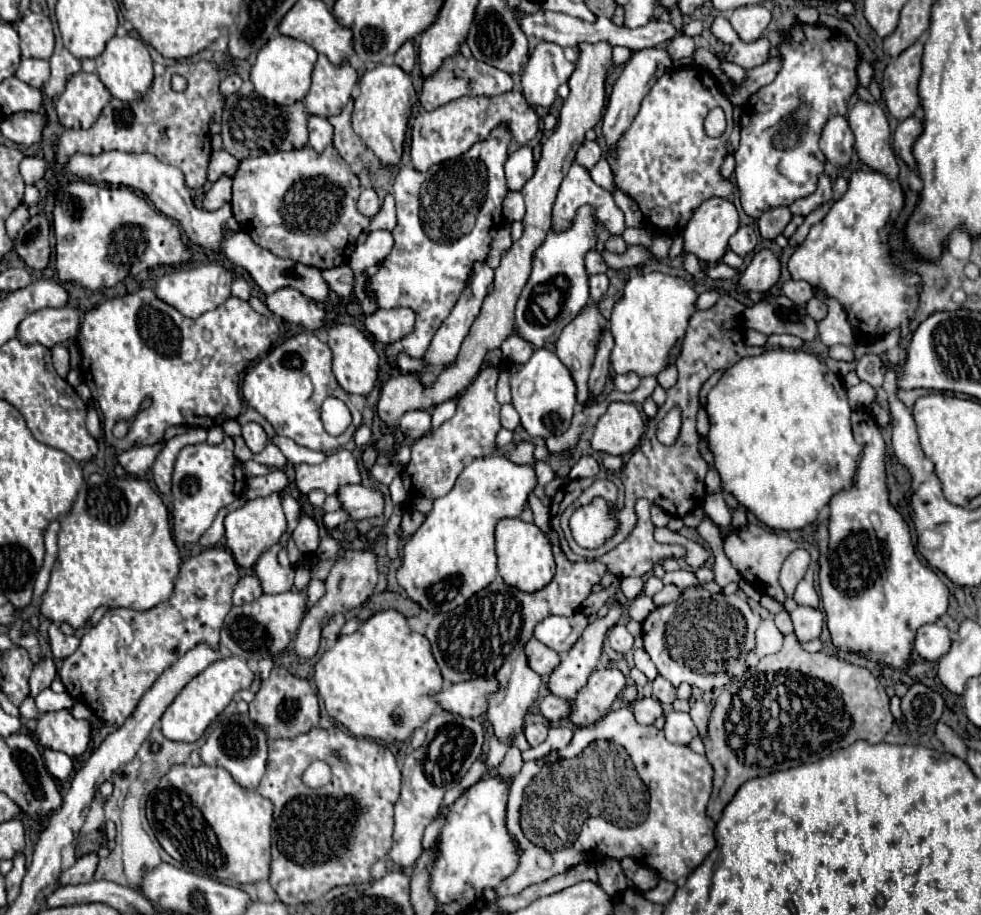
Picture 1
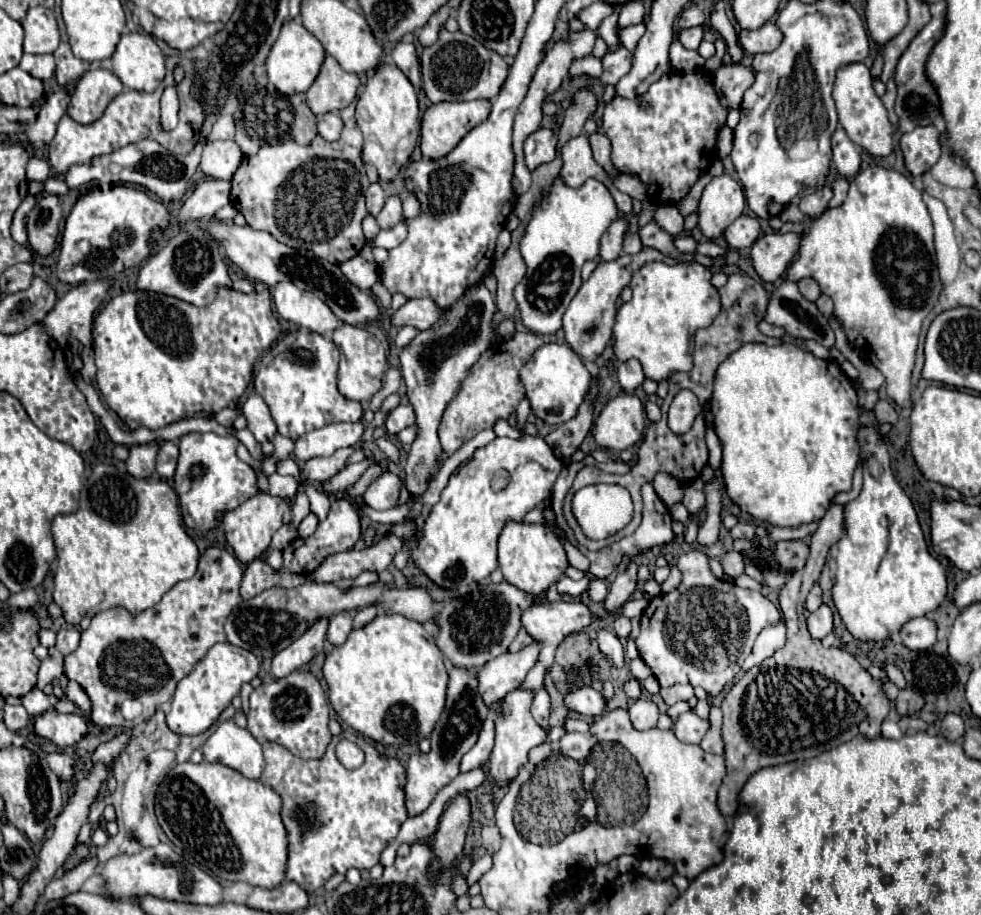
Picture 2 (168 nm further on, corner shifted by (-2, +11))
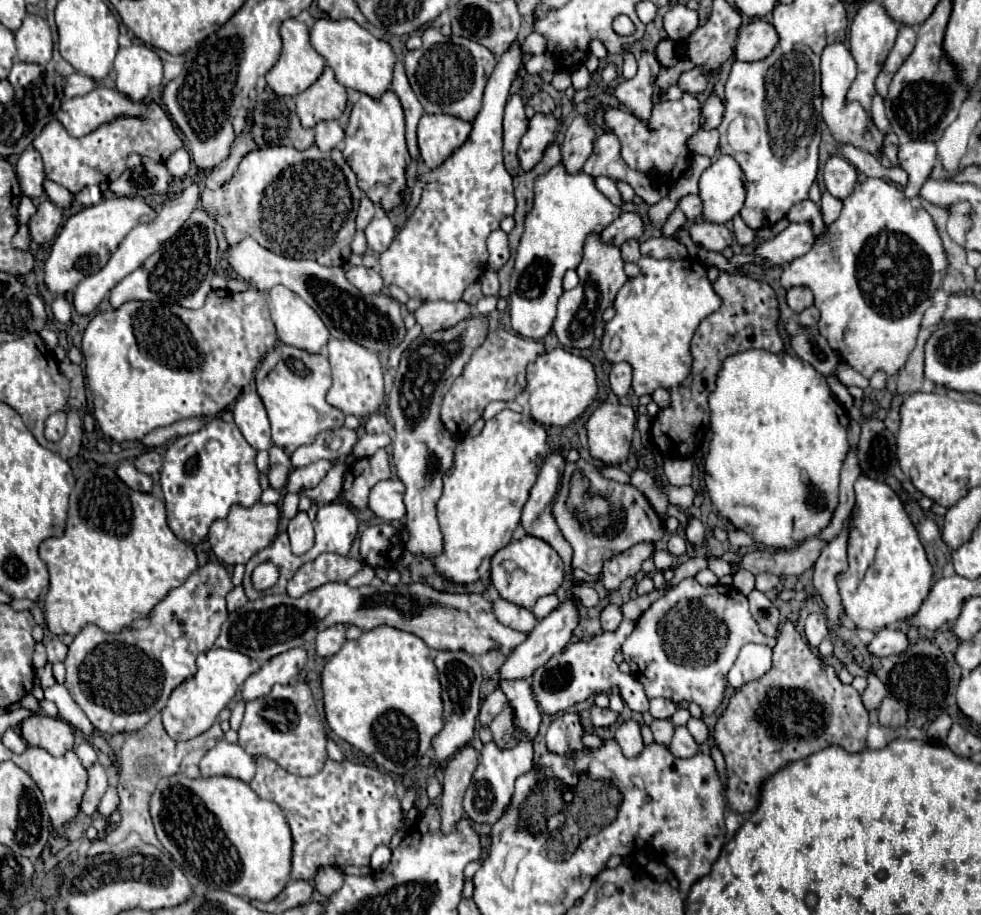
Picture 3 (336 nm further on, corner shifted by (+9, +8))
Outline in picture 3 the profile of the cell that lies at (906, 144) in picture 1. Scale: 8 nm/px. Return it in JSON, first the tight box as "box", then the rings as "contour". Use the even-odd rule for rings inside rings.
{"box":[898,141,936,197],"contour":[[[908,141],[898,149],[900,167],[908,173],[908,185],[904,189],[906,197],[916,197],[920,193],[922,183],[928,179],[934,161],[936,161],[936,145],[924,141]]]}

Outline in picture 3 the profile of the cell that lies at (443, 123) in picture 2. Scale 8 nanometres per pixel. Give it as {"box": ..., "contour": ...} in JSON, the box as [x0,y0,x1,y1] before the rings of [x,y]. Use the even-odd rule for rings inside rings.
{"box":[418,113,472,169],"contour":[[[424,113],[418,123],[418,149],[428,169],[438,167],[454,149],[458,149],[472,129],[470,121],[464,121],[446,113]]]}

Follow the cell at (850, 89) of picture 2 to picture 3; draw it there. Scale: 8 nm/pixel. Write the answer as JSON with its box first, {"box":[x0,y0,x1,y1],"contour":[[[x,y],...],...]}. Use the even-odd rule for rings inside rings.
{"box":[822,43,882,153],"contour":[[[832,43],[822,53],[822,119],[828,125],[832,137],[842,145],[854,145],[862,151],[876,153],[882,147],[882,133],[874,125],[872,117],[860,103],[852,103],[846,99],[848,87],[856,79],[856,61],[846,49],[844,43]]]}

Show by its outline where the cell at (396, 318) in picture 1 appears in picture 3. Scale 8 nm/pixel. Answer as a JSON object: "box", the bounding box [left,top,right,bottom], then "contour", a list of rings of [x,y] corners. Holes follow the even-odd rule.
{"box":[412,301,470,335],"contour":[[[426,301],[418,309],[412,311],[416,317],[416,323],[422,327],[424,335],[430,335],[440,329],[448,329],[456,325],[458,321],[466,319],[470,315],[470,305],[464,301],[448,303],[448,301]]]}

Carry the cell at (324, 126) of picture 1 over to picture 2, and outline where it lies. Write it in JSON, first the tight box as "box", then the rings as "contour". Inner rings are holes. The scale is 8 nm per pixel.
{"box":[319,112,343,142],"contour":[[[329,112],[325,116],[319,118],[319,134],[327,140],[327,142],[335,142],[341,138],[341,130],[343,130],[343,120],[337,112]]]}

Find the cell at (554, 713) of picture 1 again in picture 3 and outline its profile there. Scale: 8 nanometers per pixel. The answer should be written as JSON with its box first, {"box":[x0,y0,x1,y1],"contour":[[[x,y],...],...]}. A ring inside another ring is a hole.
{"box":[590,705,618,727],"contour":[[[596,705],[590,707],[590,721],[592,721],[592,725],[596,725],[596,727],[608,727],[608,725],[612,725],[616,719],[618,719],[618,715],[612,713],[610,709],[600,709],[600,707],[596,707]]]}

